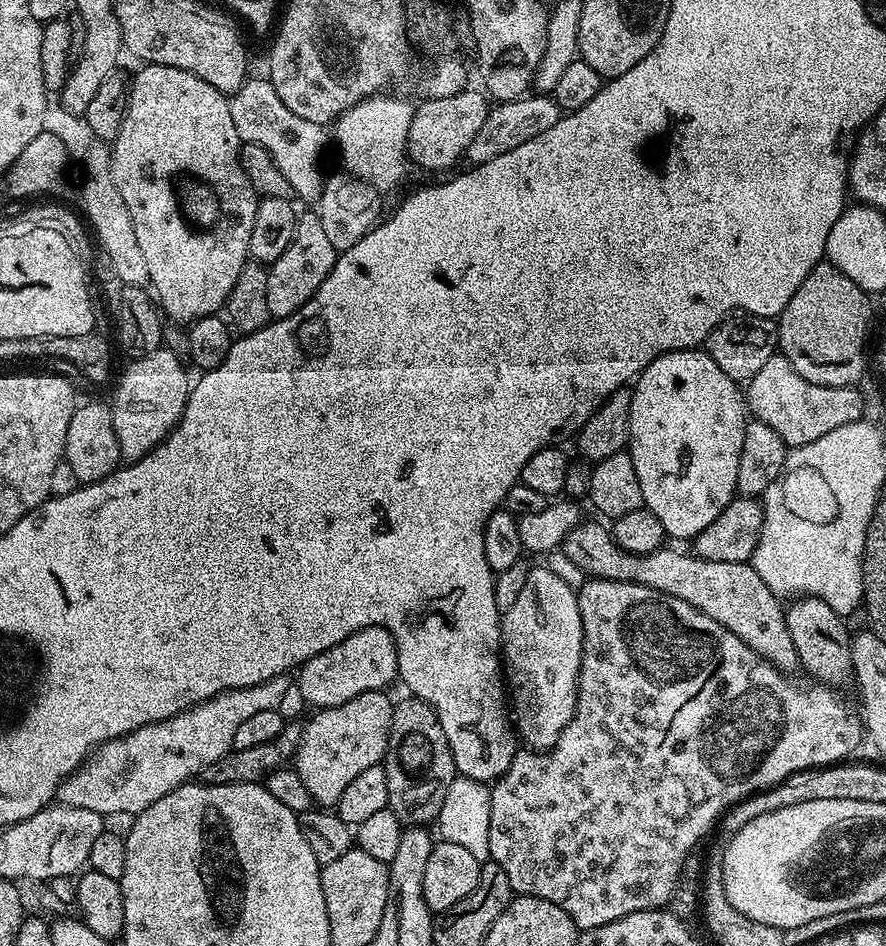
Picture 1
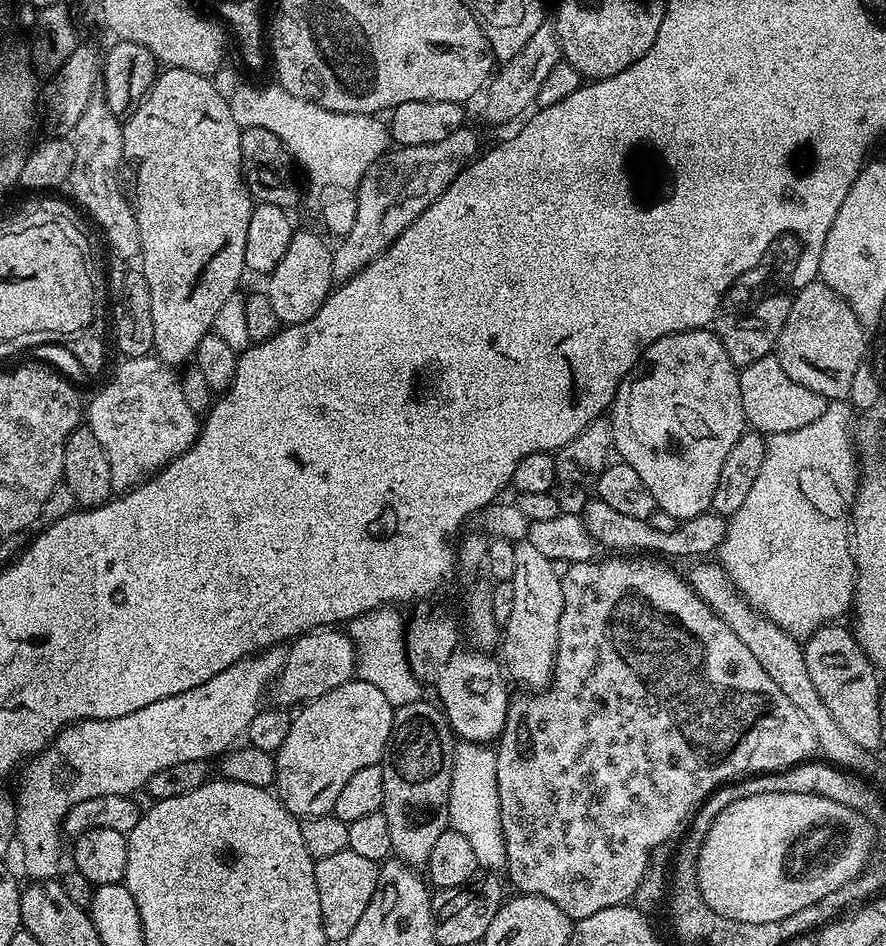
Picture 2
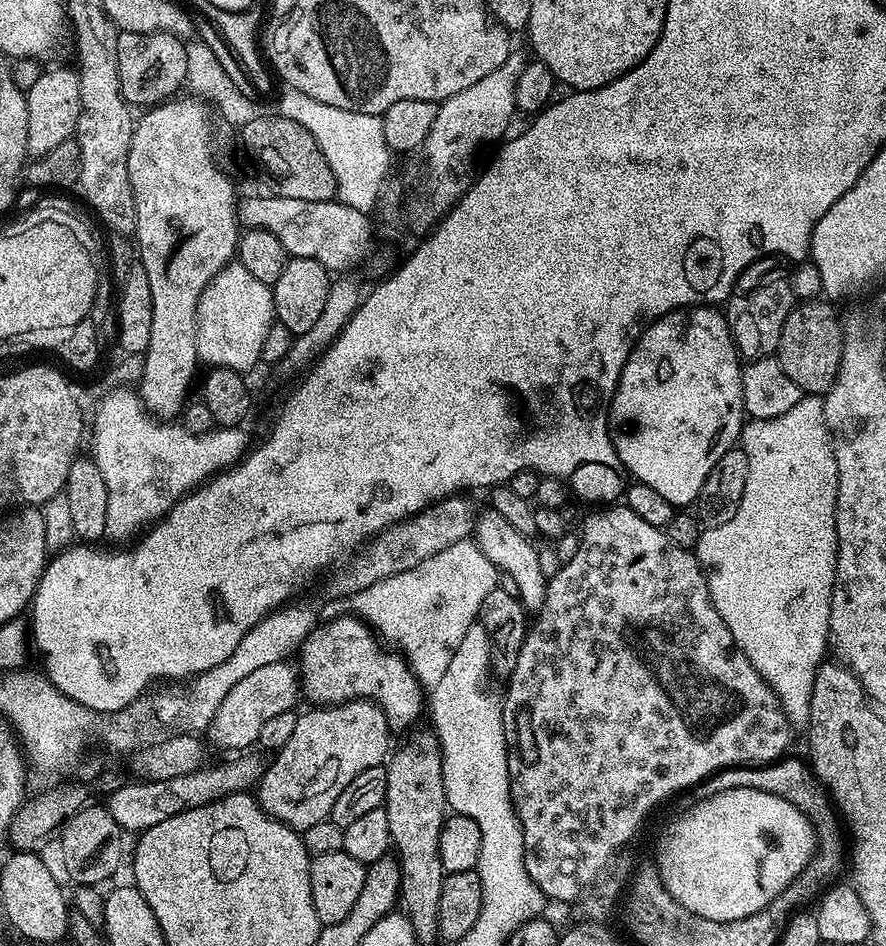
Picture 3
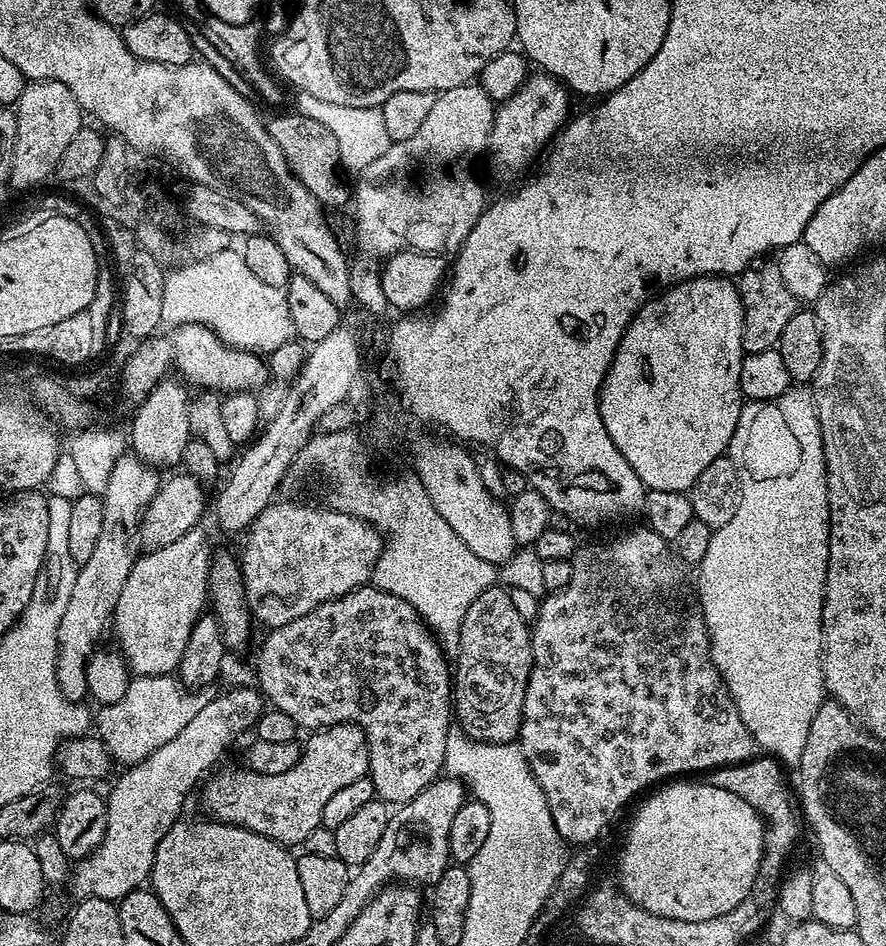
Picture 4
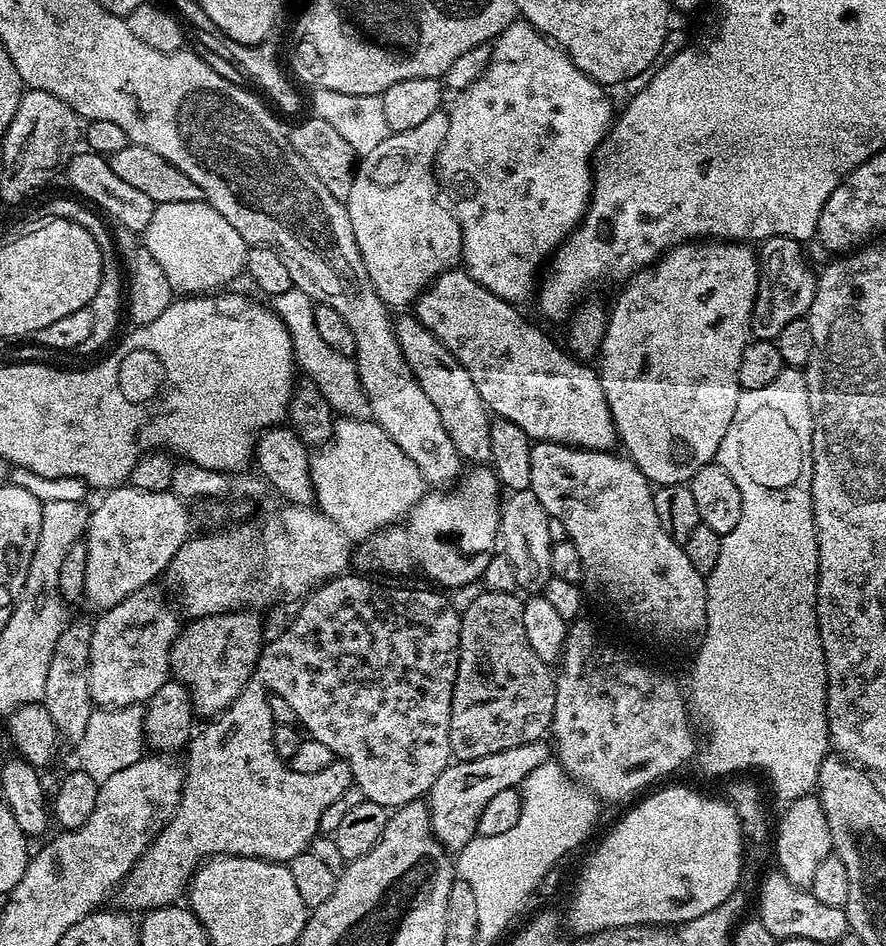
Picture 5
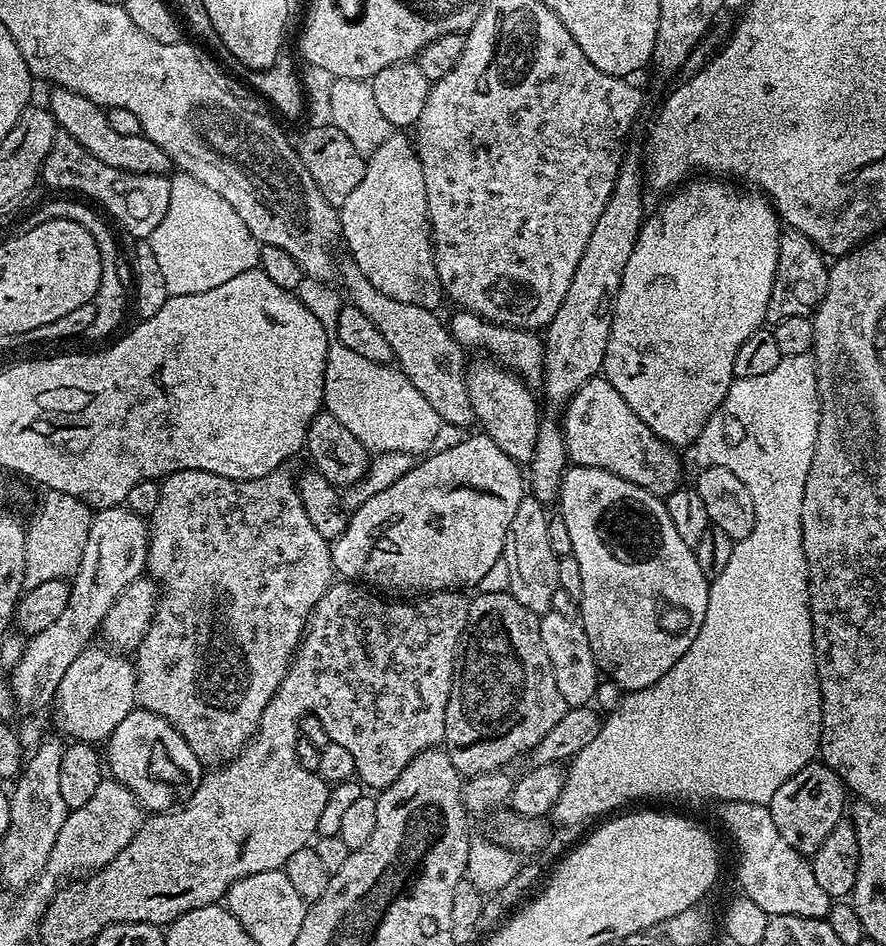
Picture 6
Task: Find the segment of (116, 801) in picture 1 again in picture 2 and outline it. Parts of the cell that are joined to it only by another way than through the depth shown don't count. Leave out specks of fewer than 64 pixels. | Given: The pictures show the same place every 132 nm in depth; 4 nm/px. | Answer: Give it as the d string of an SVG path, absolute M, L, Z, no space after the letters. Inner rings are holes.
M275 644L270 649L245 656L234 666L214 674L210 682L202 686L194 686L194 690L186 690L182 694L174 694L170 698L150 702L150 706L142 706L142 710L134 710L134 714L122 714L122 718L113 720L80 720L77 724L65 726L52 739L51 744L23 769L24 789L21 790L20 797L17 795L14 800L15 843L18 848L20 844L20 852L24 855L24 868L32 875L31 879L50 880L57 875L56 867L60 864L62 821L70 809L78 806L78 802L86 802L86 798L103 796L132 796L145 787L148 779L168 766L191 760L211 761L229 751L239 741L236 739L239 736L241 739L247 733L254 714L260 712L262 707L260 699L263 698L267 688L269 691L270 682L275 681L276 676L286 666L287 657L288 648L284 644Z

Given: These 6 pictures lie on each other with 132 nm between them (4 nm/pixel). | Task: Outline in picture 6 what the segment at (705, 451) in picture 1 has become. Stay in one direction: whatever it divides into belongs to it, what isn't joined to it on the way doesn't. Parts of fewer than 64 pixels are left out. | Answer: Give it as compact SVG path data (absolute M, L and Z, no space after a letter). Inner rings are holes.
M724 178L689 179L661 200L664 201L657 206L656 213L653 216L651 213L640 225L640 233L634 242L634 254L630 254L630 262L626 262L626 270L622 270L610 338L606 342L602 375L611 382L614 390L618 390L618 394L622 394L622 398L626 398L626 406L630 406L630 410L634 410L634 414L638 414L638 418L642 418L642 422L646 422L646 426L650 426L650 430L654 430L658 438L662 438L677 450L683 450L687 444L688 447L695 445L706 422L726 398L734 379L734 357L742 347L742 342L746 342L746 338L750 338L754 330L765 327L770 306L770 290L774 286L774 270L778 266L778 238L782 231L782 221L767 196L757 194L747 187L737 186Z

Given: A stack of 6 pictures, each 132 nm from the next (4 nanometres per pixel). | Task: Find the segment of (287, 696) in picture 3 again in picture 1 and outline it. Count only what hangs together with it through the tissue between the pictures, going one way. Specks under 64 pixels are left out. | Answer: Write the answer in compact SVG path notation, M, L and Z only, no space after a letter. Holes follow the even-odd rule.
M376 624L350 634L338 646L310 658L300 665L300 696L313 709L342 706L350 698L358 698L363 692L378 692L387 689L392 679L397 679L400 663L396 657L396 643L392 635Z

